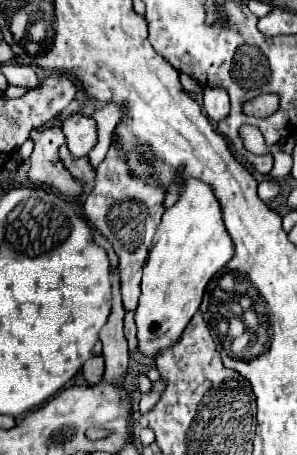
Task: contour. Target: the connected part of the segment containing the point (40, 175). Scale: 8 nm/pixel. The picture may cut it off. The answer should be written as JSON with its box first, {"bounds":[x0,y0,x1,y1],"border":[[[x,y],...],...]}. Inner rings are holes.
{"bounds":[29,126,83,202],"border":[[[53,126],[45,132],[31,132],[35,140],[33,154],[29,158],[29,178],[31,182],[47,182],[59,190],[69,202],[79,202],[83,194],[83,184],[73,178],[59,158],[59,146],[65,142],[61,126]]]}

